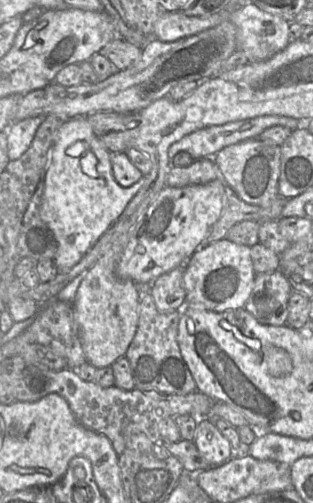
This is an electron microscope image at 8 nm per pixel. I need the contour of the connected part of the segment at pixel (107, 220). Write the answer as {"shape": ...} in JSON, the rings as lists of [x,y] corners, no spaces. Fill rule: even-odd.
{"shape":[[[87,116],[75,117],[73,119],[69,119],[64,121],[63,125],[59,128],[56,140],[50,152],[50,161],[47,168],[46,176],[45,176],[45,186],[42,196],[42,202],[40,207],[40,217],[45,222],[45,224],[49,227],[49,229],[53,232],[56,240],[57,240],[57,251],[55,253],[53,262],[55,263],[58,270],[62,272],[66,272],[70,270],[73,266],[79,263],[79,260],[90,250],[90,248],[111,228],[114,222],[121,216],[128,203],[132,200],[132,198],[137,194],[137,192],[143,187],[146,182],[146,176],[143,176],[139,181],[134,183],[132,186],[128,188],[124,188],[118,184],[115,180],[112,172],[112,163],[111,163],[112,154],[106,148],[106,146],[101,142],[91,127]]]}

